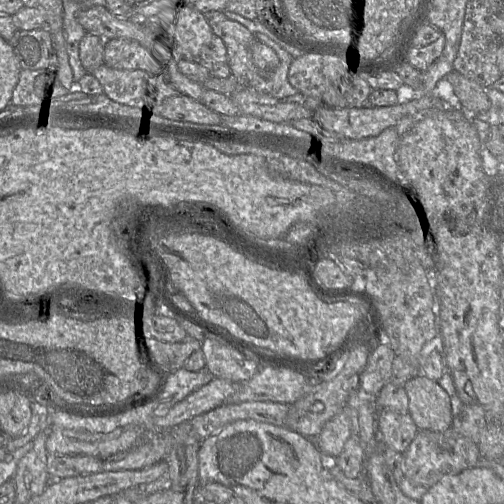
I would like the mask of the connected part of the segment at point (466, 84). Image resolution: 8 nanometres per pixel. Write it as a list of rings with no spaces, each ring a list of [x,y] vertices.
[[[456,70],[446,75],[452,84],[456,96],[460,100],[460,107],[469,114],[480,114],[490,108],[490,100],[484,88]]]

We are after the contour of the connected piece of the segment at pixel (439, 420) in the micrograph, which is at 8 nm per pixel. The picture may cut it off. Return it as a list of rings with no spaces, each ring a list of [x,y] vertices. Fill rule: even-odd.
[[[420,374],[407,381],[404,388],[409,400],[408,413],[419,430],[444,432],[452,426],[453,417],[451,414],[450,398],[438,381]]]

